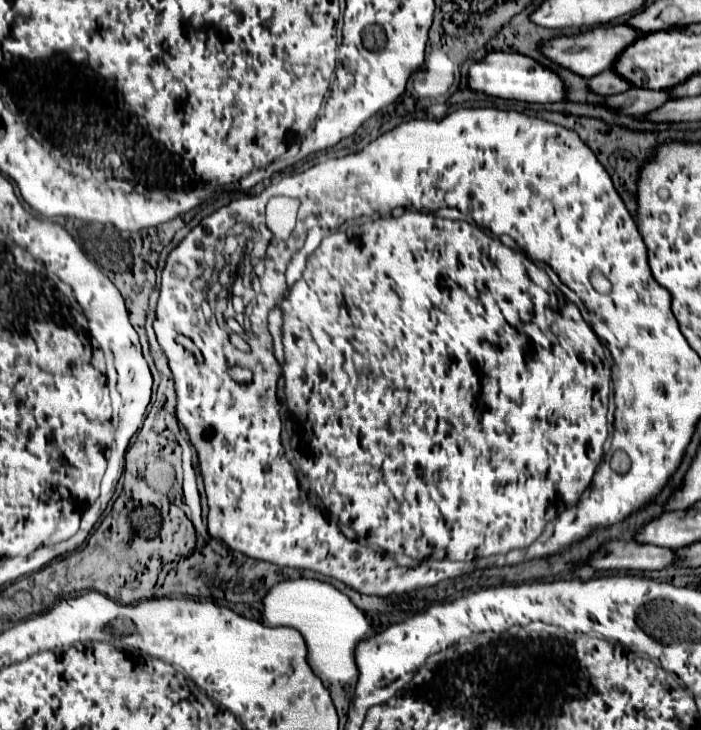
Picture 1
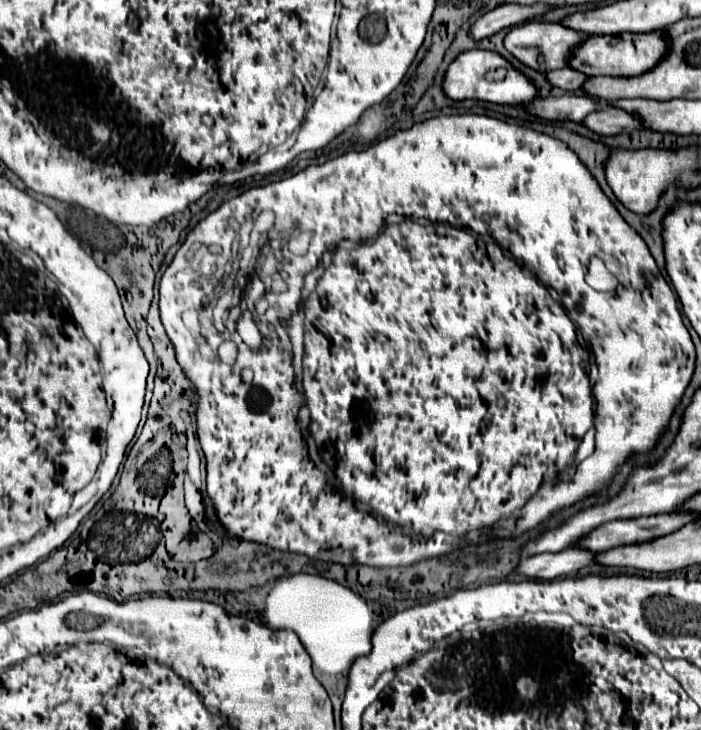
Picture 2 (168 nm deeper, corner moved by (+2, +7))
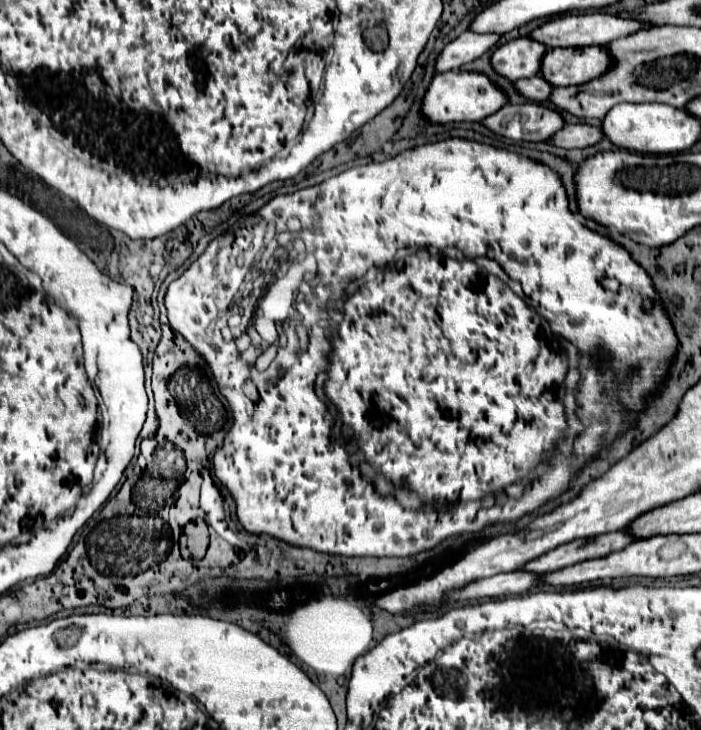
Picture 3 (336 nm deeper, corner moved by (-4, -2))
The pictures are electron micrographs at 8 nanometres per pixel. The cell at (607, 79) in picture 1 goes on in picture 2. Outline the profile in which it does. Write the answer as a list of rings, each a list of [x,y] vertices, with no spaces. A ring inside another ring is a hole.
[[[560,68],[560,70],[552,70],[552,72],[546,72],[544,74],[546,80],[556,86],[556,88],[562,88],[566,92],[578,92],[582,82],[586,80],[584,74],[580,72],[572,72],[572,68]]]

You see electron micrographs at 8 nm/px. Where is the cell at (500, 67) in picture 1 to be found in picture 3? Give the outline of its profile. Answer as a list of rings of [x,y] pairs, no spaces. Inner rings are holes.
[[[444,71],[438,73],[424,97],[422,103],[422,113],[432,121],[432,123],[454,123],[454,121],[482,121],[488,115],[496,113],[508,105],[506,93],[484,73],[480,71]]]

